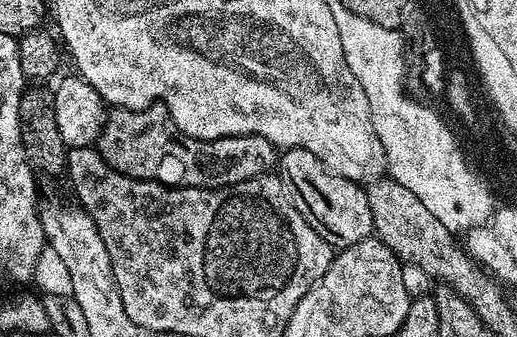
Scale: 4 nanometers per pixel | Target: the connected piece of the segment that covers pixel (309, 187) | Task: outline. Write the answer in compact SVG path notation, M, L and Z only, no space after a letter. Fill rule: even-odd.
M303 148L286 149L279 158L279 177L285 183L285 190L299 216L303 216L303 220L307 220L307 224L311 224L311 228L315 228L315 232L319 232L329 246L344 248L359 244L373 234L371 204L366 187L331 172L319 156Z

